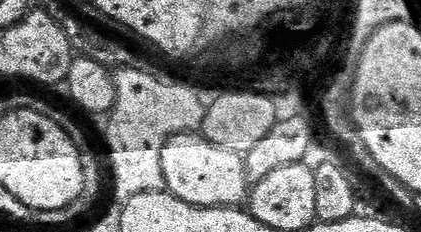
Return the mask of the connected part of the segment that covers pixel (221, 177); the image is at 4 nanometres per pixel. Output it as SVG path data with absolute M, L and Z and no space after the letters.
M202 134L178 135L167 142L162 154L166 190L181 201L198 207L233 207L246 204L249 199L247 160L240 152L221 149Z

